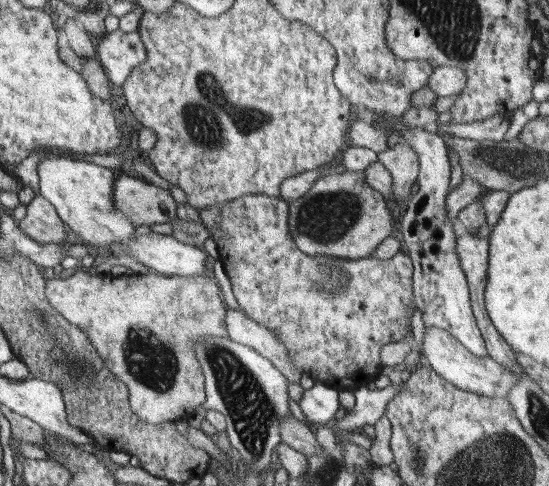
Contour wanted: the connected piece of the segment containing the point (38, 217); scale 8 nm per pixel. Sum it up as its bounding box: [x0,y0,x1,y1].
[18,199,65,244]

